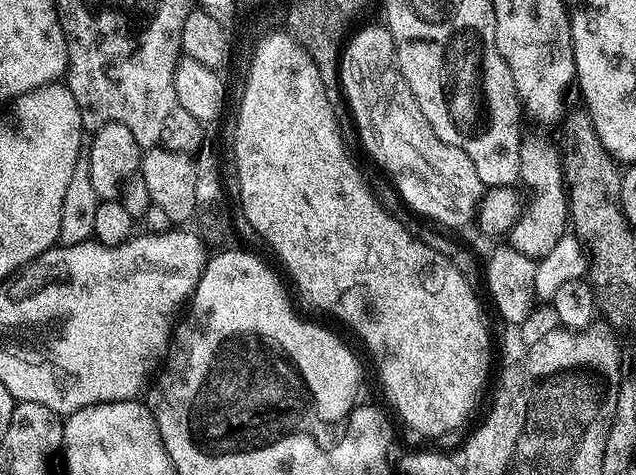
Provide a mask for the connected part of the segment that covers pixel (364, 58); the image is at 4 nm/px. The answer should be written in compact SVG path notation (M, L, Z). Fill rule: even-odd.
M386 25L363 26L357 30L342 43L339 84L368 156L383 166L404 204L412 206L417 213L443 226L470 223L485 191L473 160L461 148L445 144L433 132L433 124L425 120L425 112L421 112L401 72L395 41Z

